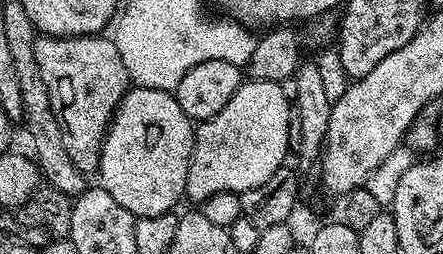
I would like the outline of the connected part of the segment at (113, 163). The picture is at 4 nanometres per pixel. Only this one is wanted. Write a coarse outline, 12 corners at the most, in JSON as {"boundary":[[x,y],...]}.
{"boundary":[[132,86],[98,186],[136,217],[176,210],[196,124],[174,94]]}

